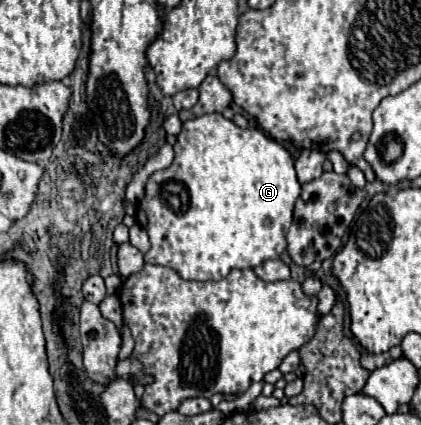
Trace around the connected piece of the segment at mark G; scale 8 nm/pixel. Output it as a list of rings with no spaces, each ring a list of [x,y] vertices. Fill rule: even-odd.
[[[212,113],[212,115],[202,115],[190,121],[184,121],[182,131],[178,135],[178,141],[174,145],[176,151],[176,159],[174,163],[164,169],[164,171],[156,171],[150,175],[148,183],[146,183],[146,195],[144,199],[136,205],[136,223],[140,227],[146,229],[146,233],[150,235],[150,243],[152,249],[144,255],[146,263],[152,265],[164,265],[164,267],[172,267],[182,279],[188,281],[220,281],[224,279],[232,269],[248,269],[248,267],[258,267],[262,261],[266,259],[276,259],[286,251],[286,233],[292,225],[292,211],[294,211],[294,203],[302,193],[302,187],[296,179],[296,171],[294,171],[294,159],[292,155],[272,137],[268,137],[266,133],[262,133],[260,129],[240,129],[236,127],[232,121],[224,119],[220,113]]]

